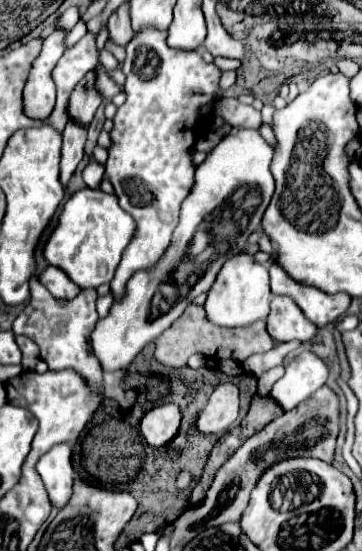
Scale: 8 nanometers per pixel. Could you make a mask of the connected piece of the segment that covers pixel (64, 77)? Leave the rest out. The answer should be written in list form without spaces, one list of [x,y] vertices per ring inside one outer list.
[[[87,32],[75,46],[67,48],[65,54],[59,58],[57,66],[53,68],[53,82],[57,88],[57,102],[51,116],[45,120],[57,130],[63,130],[67,124],[67,104],[73,88],[77,82],[97,66],[97,48],[95,48],[95,34]]]

